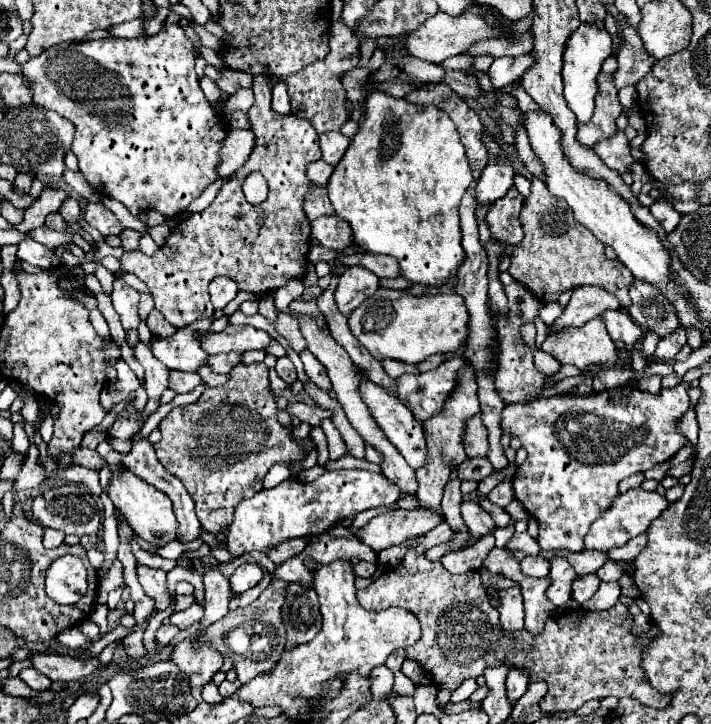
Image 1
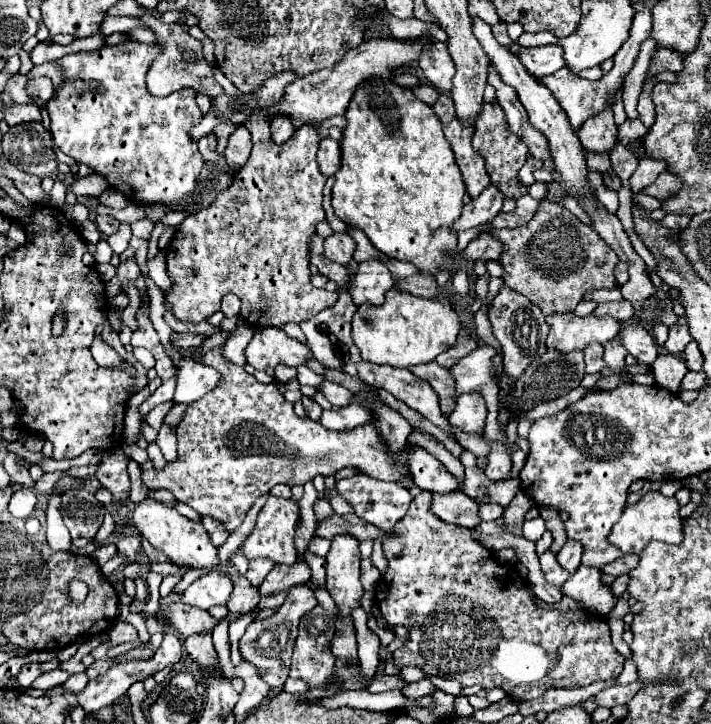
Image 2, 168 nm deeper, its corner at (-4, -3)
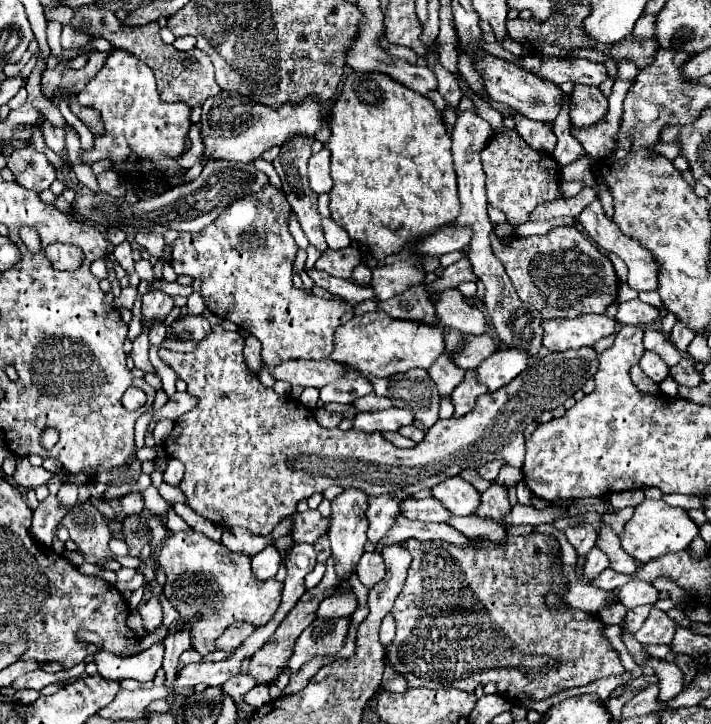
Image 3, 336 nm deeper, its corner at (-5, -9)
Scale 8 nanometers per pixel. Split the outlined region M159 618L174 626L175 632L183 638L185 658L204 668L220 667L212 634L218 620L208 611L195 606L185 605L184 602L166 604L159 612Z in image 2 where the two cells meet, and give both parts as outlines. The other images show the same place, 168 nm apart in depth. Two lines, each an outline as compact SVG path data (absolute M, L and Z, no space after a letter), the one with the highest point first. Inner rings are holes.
M182 601L164 605L159 612L159 618L174 626L173 630L181 638L211 632L218 624L218 620L208 611L185 605Z
M211 632L197 633L183 638L185 658L204 668L220 667Z

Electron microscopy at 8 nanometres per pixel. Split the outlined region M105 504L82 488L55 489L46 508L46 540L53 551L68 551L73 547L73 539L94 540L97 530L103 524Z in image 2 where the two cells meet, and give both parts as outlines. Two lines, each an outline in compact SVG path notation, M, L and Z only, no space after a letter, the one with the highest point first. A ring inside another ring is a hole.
M82 488L64 489L60 495L59 512L71 538L94 540L103 524L105 504Z
M55 489L46 508L46 540L53 551L68 551L73 547L73 539L59 512L62 491Z

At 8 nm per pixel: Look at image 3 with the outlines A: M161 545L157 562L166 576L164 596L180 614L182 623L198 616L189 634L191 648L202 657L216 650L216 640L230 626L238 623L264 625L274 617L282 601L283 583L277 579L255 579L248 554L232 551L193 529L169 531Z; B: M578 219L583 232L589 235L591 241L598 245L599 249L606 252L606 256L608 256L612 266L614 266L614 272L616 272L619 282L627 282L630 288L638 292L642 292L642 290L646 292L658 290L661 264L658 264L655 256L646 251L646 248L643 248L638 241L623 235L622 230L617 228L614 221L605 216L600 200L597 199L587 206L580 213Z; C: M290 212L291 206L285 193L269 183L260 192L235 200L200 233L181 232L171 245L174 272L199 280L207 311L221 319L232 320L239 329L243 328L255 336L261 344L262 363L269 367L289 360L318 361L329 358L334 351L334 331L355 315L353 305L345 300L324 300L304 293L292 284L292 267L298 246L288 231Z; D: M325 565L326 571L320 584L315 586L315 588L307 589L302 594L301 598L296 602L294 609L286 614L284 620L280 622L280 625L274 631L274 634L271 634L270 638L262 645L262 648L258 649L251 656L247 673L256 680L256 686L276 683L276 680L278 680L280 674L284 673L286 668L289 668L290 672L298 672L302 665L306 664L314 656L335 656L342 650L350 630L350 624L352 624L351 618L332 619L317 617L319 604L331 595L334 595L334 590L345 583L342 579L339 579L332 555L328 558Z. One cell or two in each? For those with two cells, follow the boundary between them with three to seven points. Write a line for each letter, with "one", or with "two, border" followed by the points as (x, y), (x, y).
A: one
B: two, border (606, 252), (615, 253), (623, 261), (627, 268), (627, 281)
C: one
D: two, border (316, 616), (313, 622), (295, 640), (292, 654), (287, 663), (289, 667)

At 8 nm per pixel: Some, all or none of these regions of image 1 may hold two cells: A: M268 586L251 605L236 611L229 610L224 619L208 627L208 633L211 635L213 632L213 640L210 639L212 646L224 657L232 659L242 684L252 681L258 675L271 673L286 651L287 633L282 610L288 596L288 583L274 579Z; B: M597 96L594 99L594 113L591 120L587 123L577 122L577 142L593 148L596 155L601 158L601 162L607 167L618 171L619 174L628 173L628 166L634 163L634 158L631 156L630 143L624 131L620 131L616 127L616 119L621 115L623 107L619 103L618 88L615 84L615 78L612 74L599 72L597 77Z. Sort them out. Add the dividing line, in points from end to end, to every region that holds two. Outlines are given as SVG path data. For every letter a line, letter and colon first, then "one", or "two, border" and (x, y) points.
A: one
B: two, border (617, 130), (611, 135), (601, 138), (592, 147)

